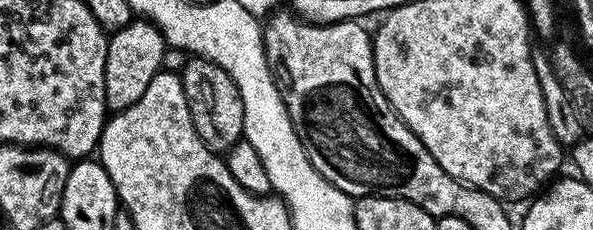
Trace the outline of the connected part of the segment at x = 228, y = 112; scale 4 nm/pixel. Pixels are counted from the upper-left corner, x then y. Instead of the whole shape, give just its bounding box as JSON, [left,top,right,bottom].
[181,58,245,153]

